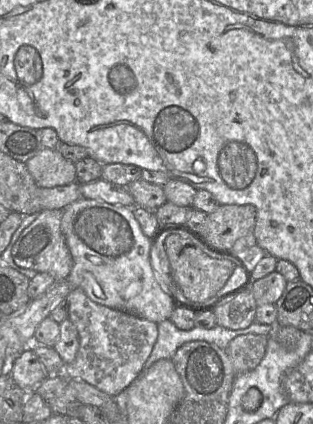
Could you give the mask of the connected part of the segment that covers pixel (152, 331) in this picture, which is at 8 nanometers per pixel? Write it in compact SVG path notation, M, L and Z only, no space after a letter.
M73 288L66 297L69 319L79 335L75 359L66 364L63 374L70 380L84 380L116 397L142 372L158 337L158 324L134 314L112 309L92 301L81 288Z

